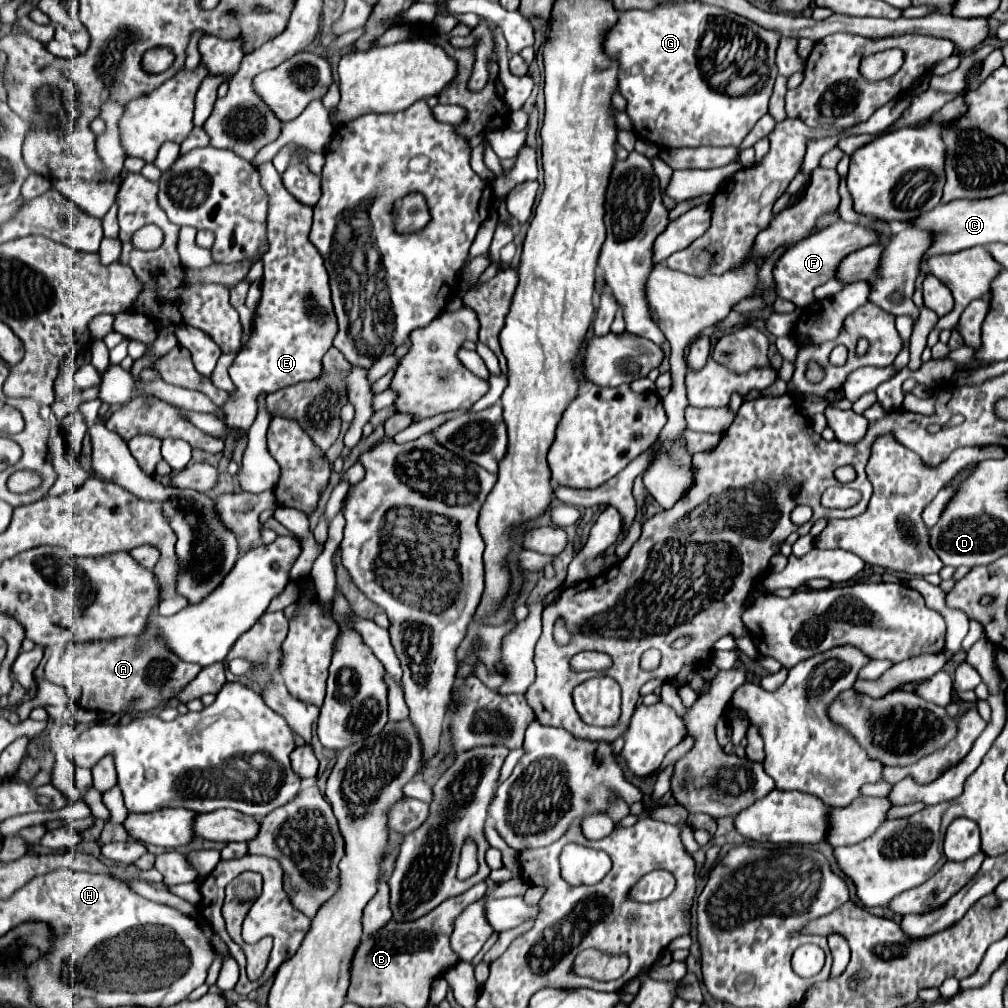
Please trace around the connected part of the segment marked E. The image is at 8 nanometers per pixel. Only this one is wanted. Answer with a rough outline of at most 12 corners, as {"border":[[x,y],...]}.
{"border":[[258,166],[270,196],[252,336],[220,408],[248,430],[254,400],[322,372],[336,314],[312,208]]}

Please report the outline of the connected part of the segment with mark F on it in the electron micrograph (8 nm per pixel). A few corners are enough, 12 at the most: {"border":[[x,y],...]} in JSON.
{"border":[[838,220],[776,262],[778,296],[798,308],[836,278],[840,262],[880,242]]}

